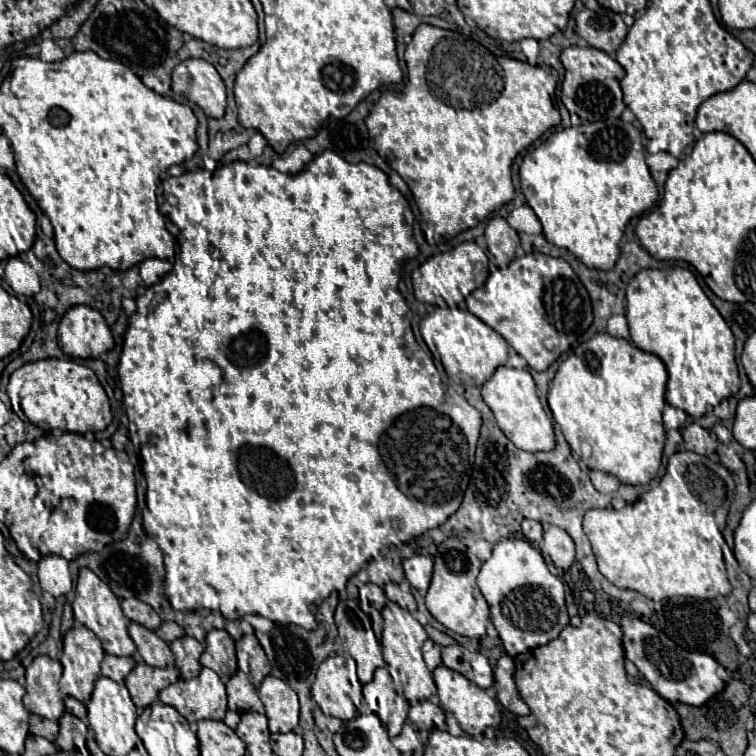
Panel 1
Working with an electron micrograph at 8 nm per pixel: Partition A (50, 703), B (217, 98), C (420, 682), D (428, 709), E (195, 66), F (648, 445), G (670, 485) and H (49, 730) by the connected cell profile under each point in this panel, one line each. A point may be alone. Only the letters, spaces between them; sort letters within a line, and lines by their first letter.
A
B E
C
D
F
G
H

